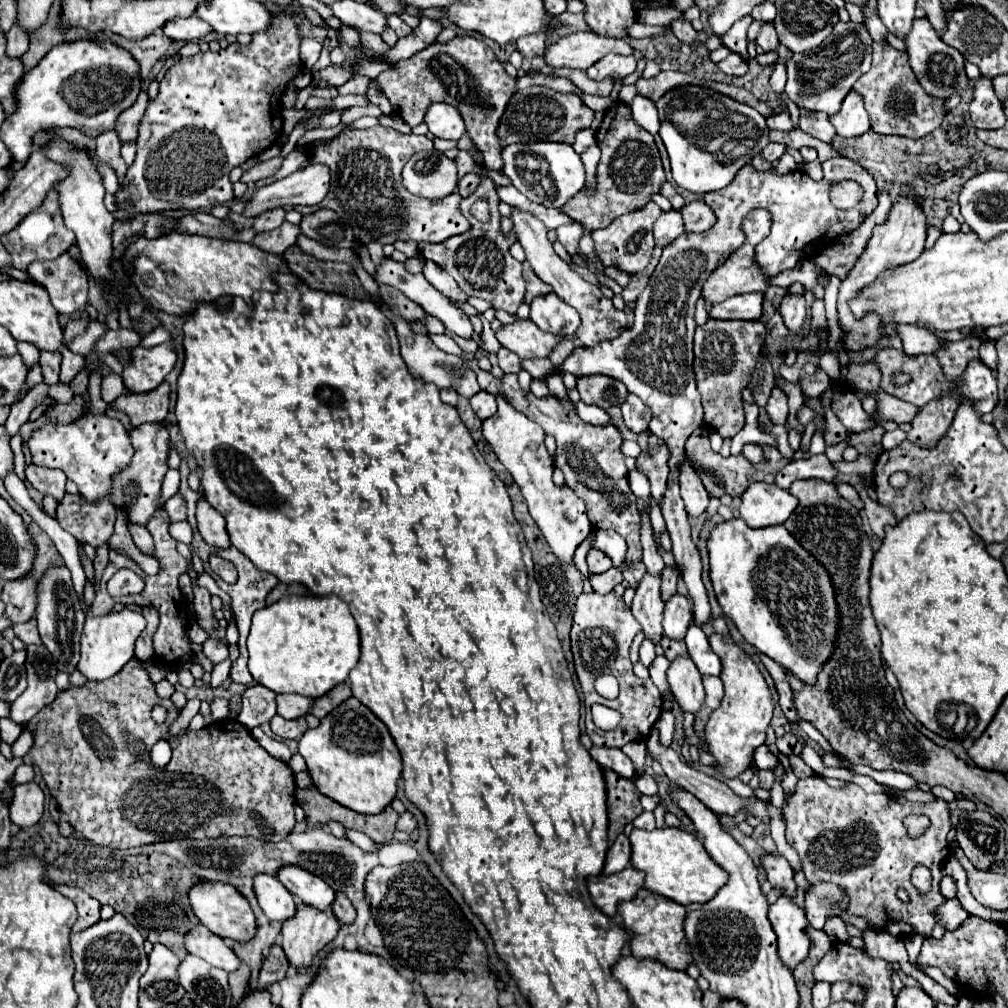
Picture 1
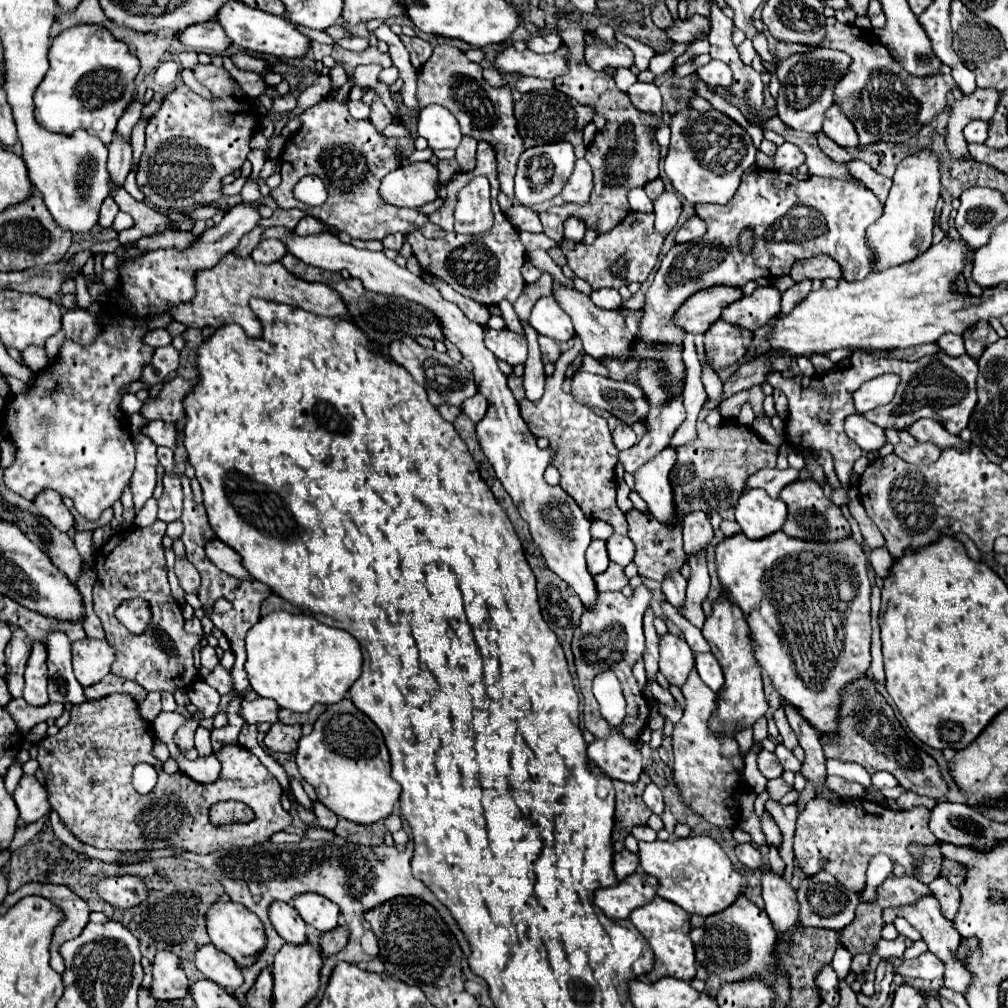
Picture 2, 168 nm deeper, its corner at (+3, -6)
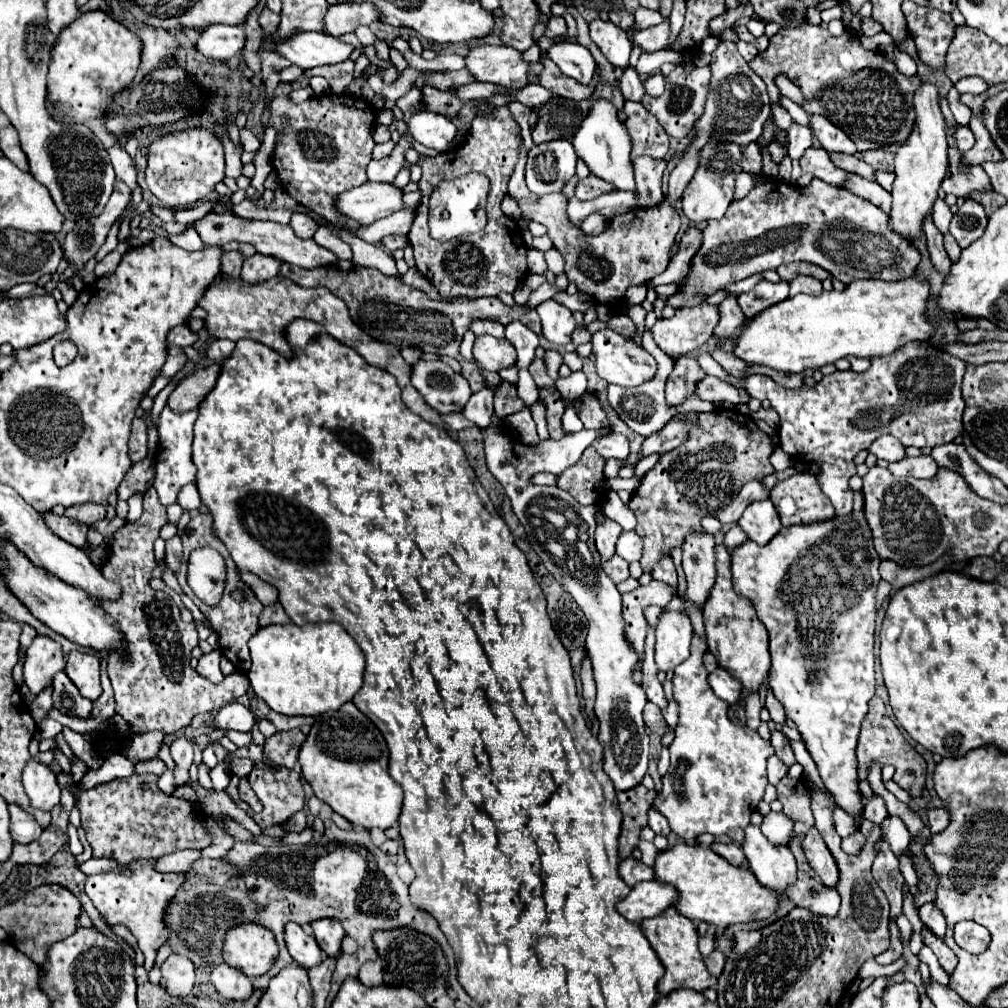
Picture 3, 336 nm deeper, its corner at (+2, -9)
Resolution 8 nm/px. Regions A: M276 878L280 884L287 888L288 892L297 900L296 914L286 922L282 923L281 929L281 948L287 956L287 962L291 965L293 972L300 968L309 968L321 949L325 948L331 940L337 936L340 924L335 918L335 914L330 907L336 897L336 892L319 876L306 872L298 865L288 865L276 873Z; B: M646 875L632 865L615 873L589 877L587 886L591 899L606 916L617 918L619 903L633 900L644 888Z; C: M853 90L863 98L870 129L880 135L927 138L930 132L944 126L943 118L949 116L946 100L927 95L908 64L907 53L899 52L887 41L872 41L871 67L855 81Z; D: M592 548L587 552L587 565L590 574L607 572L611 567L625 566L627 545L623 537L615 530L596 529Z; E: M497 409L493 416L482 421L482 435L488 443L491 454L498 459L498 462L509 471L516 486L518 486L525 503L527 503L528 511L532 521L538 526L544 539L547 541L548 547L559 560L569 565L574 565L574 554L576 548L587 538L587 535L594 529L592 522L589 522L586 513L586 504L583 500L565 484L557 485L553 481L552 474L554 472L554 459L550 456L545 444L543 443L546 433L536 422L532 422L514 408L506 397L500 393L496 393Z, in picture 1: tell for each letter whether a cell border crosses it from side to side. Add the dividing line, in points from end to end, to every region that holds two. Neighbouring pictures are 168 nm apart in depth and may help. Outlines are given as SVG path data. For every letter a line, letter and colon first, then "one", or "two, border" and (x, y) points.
A: two, border (297, 901), (299, 900), (302, 903), (322, 910), (330, 909)
B: one
C: one
D: two, border (592, 548), (594, 547), (602, 551), (614, 566)
E: one

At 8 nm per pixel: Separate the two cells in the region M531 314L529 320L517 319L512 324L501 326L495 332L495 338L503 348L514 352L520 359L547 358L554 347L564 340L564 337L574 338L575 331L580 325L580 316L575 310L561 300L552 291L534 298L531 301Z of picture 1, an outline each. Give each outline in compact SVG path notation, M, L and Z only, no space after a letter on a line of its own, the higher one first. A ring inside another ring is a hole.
M552 291L531 301L530 320L551 335L574 338L580 325L580 316Z
M517 319L512 324L501 326L495 332L495 338L499 341L501 347L514 352L520 359L547 358L551 354L551 351L554 350L554 347L556 347L560 341L564 340L564 337L562 336L551 335L550 333L539 329L539 327L530 319Z

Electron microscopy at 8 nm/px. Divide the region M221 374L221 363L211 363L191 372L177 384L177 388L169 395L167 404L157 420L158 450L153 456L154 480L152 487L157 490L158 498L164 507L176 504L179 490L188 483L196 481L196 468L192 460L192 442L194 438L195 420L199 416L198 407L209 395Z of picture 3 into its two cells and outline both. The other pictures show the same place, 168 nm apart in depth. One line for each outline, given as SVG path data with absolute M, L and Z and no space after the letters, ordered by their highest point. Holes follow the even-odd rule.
M211 363L191 372L177 384L169 395L167 404L176 412L198 409L199 404L209 395L221 374L221 363Z
M168 404L157 420L158 450L153 456L154 480L152 487L157 490L158 498L164 507L176 504L179 490L188 483L196 481L196 468L192 460L192 442L194 438L195 420L199 416L198 409L176 412Z

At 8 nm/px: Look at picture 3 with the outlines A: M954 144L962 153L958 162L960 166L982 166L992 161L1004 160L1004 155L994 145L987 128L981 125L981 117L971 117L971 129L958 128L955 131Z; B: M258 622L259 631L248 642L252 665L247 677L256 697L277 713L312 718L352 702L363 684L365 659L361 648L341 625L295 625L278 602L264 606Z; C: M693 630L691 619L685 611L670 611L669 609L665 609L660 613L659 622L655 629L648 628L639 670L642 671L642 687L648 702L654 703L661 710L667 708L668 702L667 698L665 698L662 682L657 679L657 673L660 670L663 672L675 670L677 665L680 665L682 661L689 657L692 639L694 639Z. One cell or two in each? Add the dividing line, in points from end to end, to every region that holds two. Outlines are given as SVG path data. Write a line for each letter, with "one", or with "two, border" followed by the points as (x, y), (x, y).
A: two, border (971, 129), (974, 143), (969, 150), (962, 154)
B: two, border (289, 622), (270, 624), (260, 628)
C: two, border (654, 629), (655, 646), (653, 657), (659, 670)

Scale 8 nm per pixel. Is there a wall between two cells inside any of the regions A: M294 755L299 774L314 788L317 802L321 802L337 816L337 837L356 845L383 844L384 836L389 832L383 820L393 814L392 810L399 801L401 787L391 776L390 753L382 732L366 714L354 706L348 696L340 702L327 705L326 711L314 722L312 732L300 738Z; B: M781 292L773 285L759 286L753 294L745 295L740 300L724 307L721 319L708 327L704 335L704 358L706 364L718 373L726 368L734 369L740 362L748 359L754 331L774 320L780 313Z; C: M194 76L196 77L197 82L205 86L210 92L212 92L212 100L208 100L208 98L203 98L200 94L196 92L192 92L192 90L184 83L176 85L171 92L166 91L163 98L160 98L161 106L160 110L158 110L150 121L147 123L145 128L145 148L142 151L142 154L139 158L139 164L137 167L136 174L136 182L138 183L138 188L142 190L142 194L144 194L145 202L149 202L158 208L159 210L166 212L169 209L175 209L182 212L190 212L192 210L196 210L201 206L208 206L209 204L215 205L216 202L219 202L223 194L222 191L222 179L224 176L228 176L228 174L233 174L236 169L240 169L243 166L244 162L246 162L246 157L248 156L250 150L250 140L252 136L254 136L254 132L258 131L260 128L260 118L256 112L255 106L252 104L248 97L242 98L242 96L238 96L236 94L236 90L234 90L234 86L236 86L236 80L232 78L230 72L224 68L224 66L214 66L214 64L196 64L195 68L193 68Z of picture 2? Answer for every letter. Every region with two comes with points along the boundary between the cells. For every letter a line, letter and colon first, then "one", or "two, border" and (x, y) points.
A: two, border (337, 817), (344, 817), (355, 823), (362, 824), (382, 821)
B: two, border (721, 319), (723, 318), (733, 325), (752, 332)
C: one

